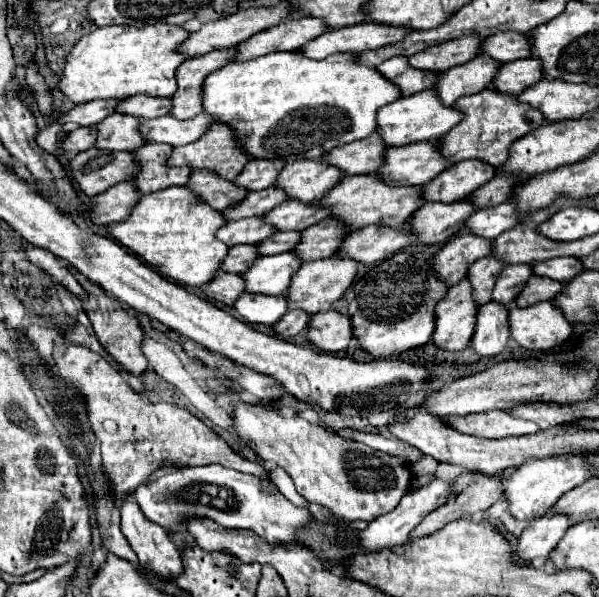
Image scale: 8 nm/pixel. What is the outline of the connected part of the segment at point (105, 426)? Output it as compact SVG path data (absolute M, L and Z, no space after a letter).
M55 344L53 346L53 360L59 368L59 376L75 388L75 392L85 400L89 424L101 444L103 454L103 472L107 474L111 482L111 490L115 498L125 498L125 494L133 494L135 488L149 478L151 472L155 472L163 464L177 464L177 466L205 466L205 464L221 464L225 468L235 468L239 472L249 472L253 476L265 478L267 472L259 462L251 462L241 458L237 452L233 452L225 440L221 440L209 426L205 426L197 416L187 412L185 408L173 406L173 404L151 404L147 398L137 394L121 376L119 370L115 370L101 354L95 354L93 350L77 344Z

